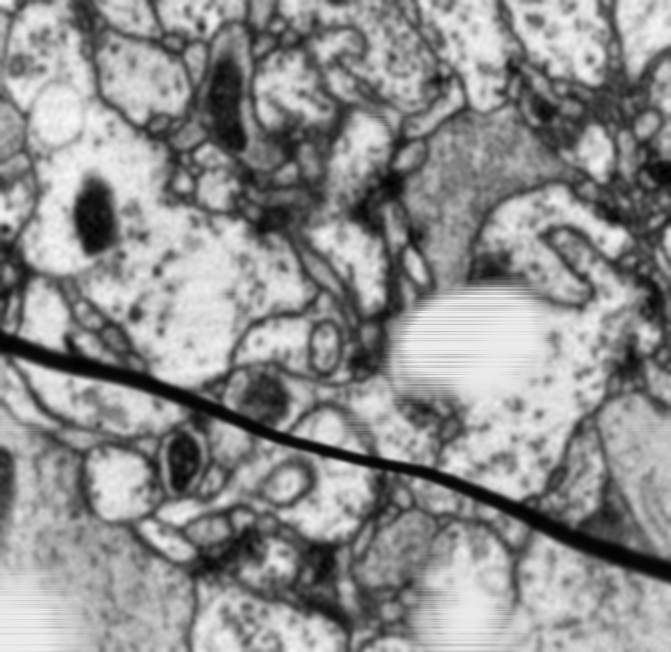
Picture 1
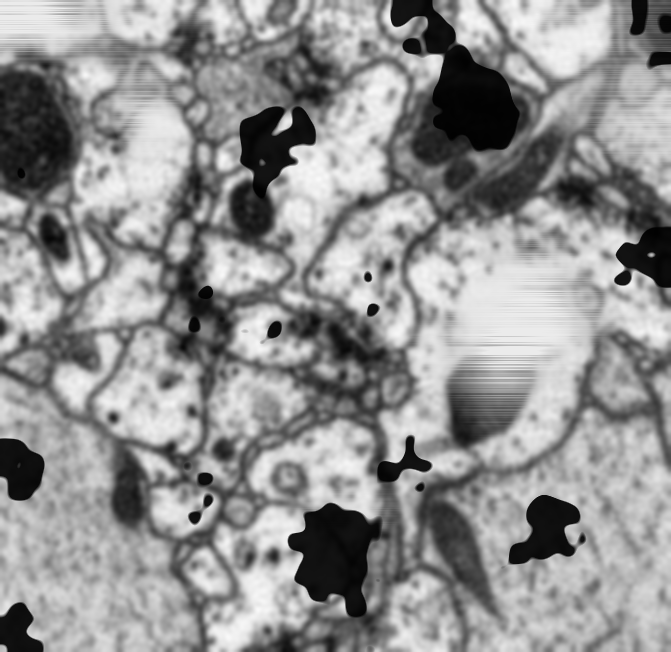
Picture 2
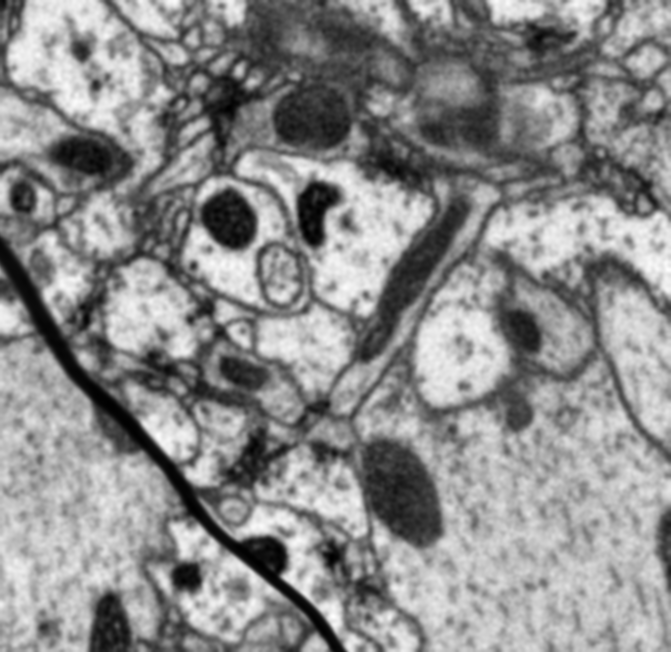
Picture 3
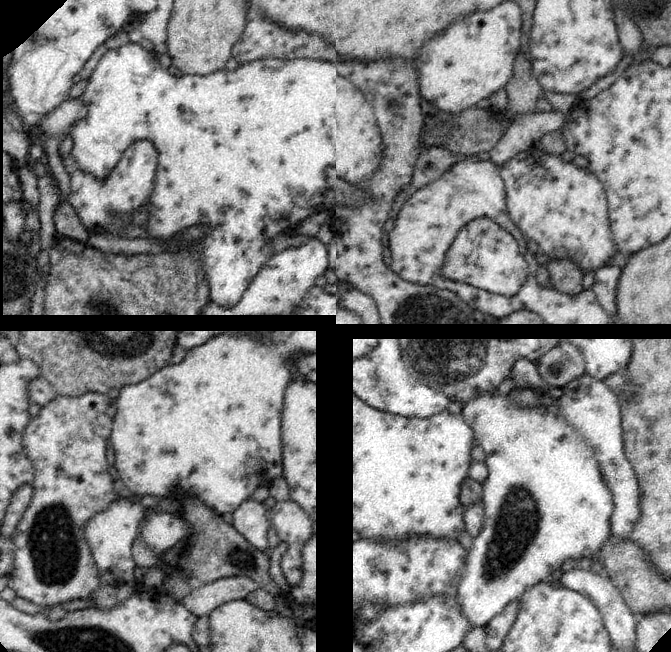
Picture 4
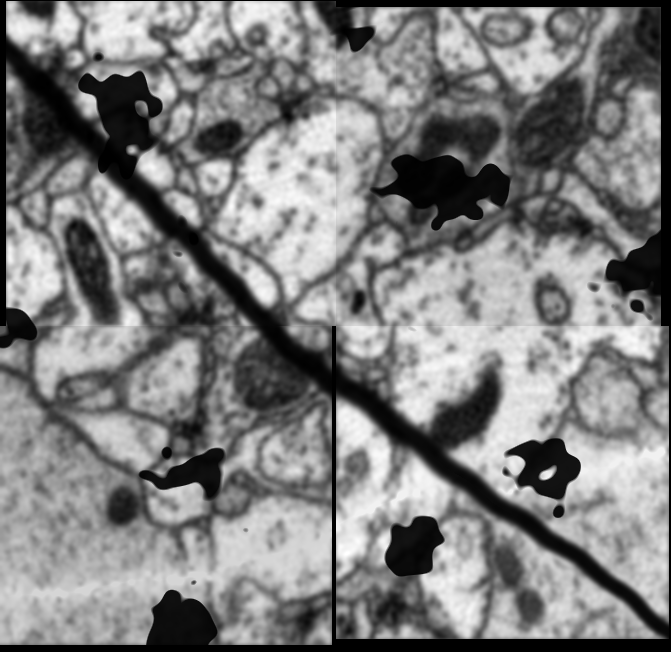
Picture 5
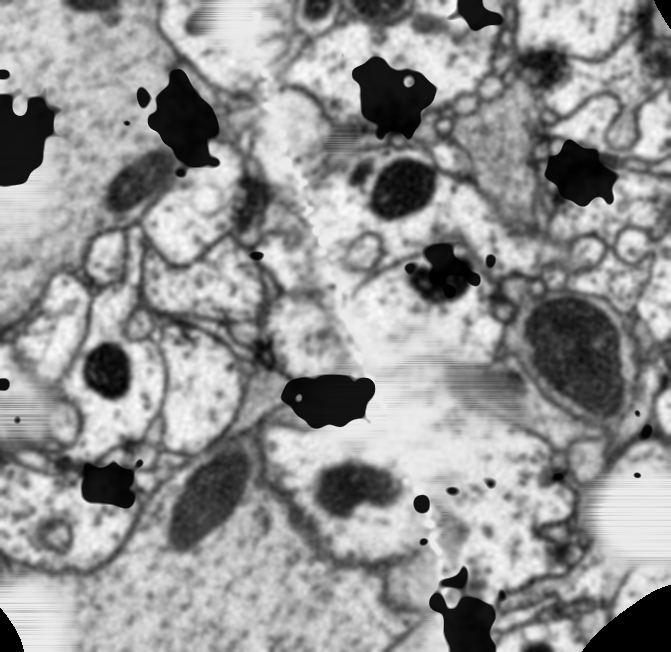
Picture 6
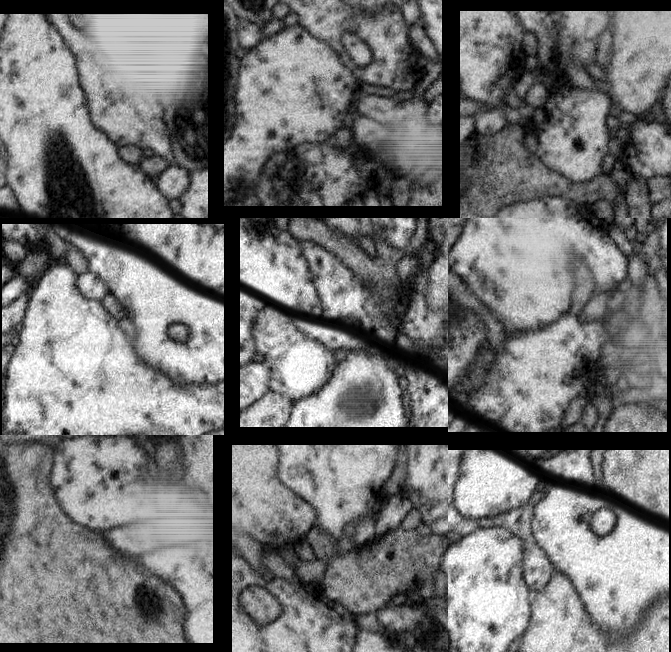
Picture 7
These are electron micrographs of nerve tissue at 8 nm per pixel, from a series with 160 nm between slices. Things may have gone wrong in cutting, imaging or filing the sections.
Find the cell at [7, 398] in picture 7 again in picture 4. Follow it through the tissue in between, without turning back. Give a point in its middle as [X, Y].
[546, 500]

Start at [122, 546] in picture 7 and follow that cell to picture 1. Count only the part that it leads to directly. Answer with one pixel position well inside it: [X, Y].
[172, 545]

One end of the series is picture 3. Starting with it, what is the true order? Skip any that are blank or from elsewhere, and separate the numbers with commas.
3, 6, 2, 5, 4, 1, 7

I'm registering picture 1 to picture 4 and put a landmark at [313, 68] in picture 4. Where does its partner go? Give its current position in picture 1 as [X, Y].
[530, 488]

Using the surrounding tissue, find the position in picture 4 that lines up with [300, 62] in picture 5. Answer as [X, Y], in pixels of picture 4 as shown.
[121, 529]

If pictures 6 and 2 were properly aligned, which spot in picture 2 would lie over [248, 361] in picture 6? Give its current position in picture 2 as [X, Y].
[323, 419]

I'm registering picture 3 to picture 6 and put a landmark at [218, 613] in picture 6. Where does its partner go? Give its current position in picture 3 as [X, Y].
[533, 557]

